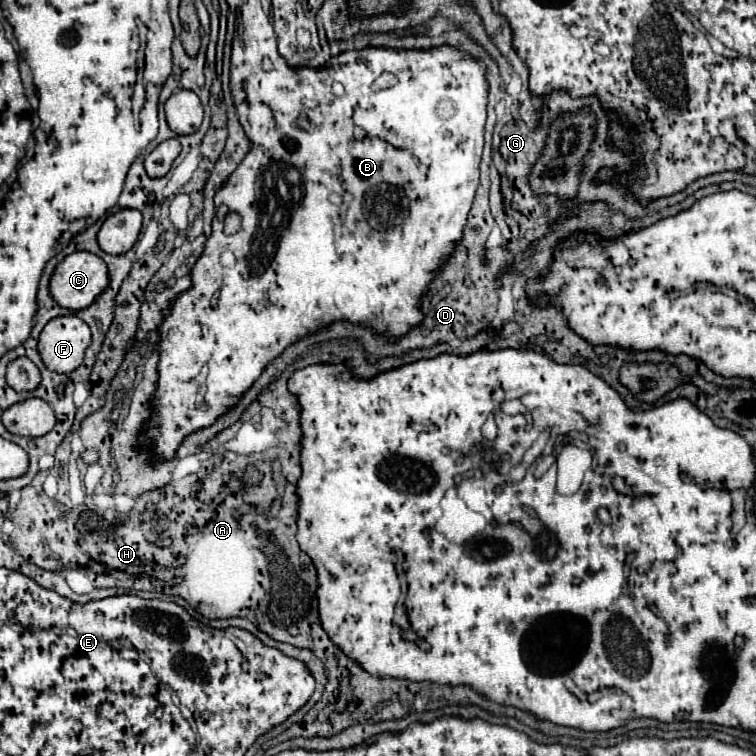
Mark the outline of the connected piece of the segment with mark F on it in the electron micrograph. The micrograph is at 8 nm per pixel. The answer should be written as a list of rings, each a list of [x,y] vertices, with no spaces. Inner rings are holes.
[[[78,316],[50,320],[38,340],[38,352],[48,370],[70,374],[84,362],[84,352],[92,342],[90,328]]]

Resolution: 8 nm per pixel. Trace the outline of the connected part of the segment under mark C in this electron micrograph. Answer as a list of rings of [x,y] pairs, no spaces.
[[[74,252],[58,264],[50,280],[50,294],[62,308],[84,310],[108,284],[106,262],[100,256],[92,252]]]

